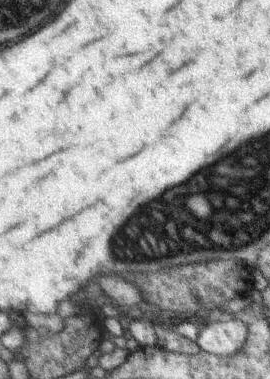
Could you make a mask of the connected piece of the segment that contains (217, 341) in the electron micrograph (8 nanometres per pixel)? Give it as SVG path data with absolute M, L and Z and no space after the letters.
M232 317L207 323L198 334L196 343L202 351L228 357L243 348L247 337L248 325Z

